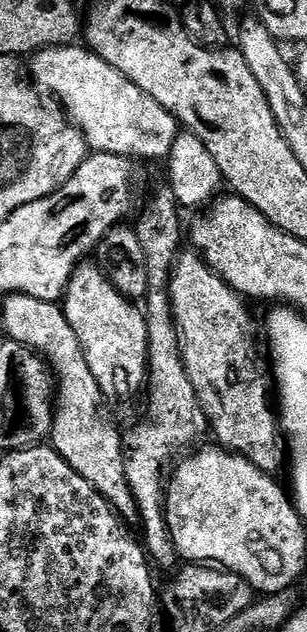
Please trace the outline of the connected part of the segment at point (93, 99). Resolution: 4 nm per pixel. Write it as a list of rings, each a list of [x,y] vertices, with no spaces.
[[[63,46],[60,48],[44,48],[40,52],[33,53],[29,61],[33,83],[43,93],[51,92],[57,103],[68,113],[74,124],[86,135],[86,143],[94,152],[107,152],[127,158],[139,156],[142,160],[165,161],[173,143],[180,133],[180,125],[174,115],[160,102],[156,102],[151,96],[145,96],[135,84],[128,82],[112,66],[108,66],[97,54],[85,47]]]

